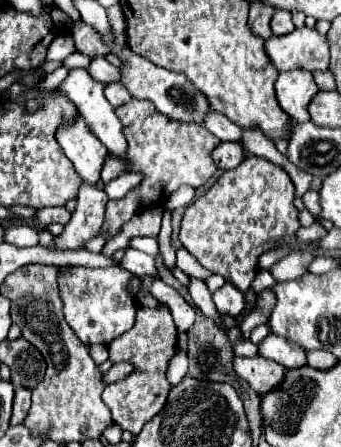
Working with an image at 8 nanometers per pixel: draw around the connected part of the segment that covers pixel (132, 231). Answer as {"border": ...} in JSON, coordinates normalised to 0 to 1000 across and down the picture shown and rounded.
{"border":[[[411,468],[411,477],[399,477],[399,485],[387,485],[387,494],[364,503],[364,512],[352,512],[352,521],[328,530],[328,539],[311,544],[299,566],[334,570],[346,557],[370,557],[393,530],[416,526],[463,530],[469,494],[475,494],[475,468]]]}

